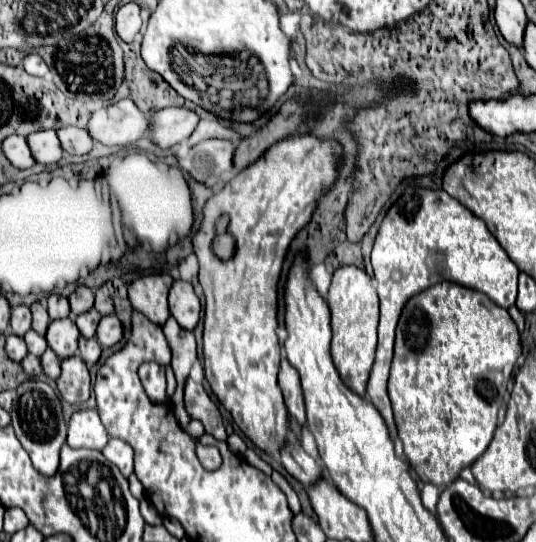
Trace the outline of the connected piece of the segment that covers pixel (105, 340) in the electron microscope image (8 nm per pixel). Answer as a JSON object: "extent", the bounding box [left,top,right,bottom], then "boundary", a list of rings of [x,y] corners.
{"extent":[95,314,123,348],"boundary":[[[107,314],[101,318],[101,322],[97,324],[97,332],[95,332],[95,338],[99,340],[99,344],[103,348],[109,348],[109,346],[115,346],[123,336],[123,328],[121,328],[121,322],[115,314]]]}

